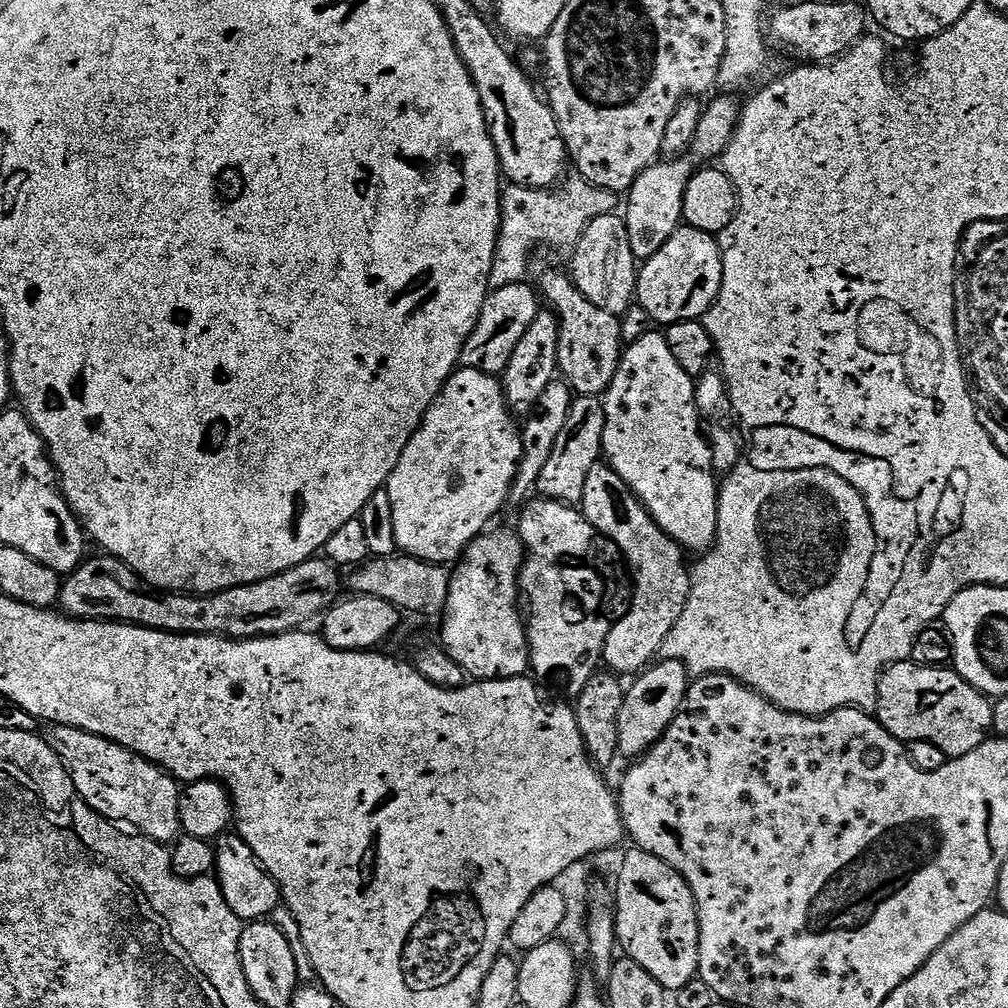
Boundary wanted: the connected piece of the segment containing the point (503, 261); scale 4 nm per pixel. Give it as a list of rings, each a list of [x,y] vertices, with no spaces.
[[[579,174],[570,176],[551,188],[508,184],[503,189],[500,197],[500,241],[496,247],[494,266],[490,270],[489,289],[525,283],[529,279],[528,267],[532,264],[532,255],[539,248],[557,248],[560,252],[571,253],[590,222],[600,215],[617,211],[617,193],[594,186]]]

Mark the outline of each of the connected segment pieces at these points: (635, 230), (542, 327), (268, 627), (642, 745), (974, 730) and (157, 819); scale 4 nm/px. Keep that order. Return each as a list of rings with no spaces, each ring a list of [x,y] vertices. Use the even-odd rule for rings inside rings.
[[[688,158],[661,159],[646,169],[626,193],[628,213],[623,213],[626,230],[629,231],[630,247],[637,261],[649,260],[681,227],[684,218],[684,195],[690,182],[694,165]]]
[[[551,310],[540,311],[534,318],[534,322],[530,322],[524,337],[518,341],[518,347],[514,349],[514,354],[502,373],[504,397],[508,402],[508,408],[517,417],[527,417],[528,413],[540,403],[546,386],[550,386],[550,382],[558,378],[559,342],[560,320]]]
[[[99,554],[85,559],[73,572],[63,577],[59,607],[76,620],[110,620],[122,624],[137,624],[159,632],[174,632],[182,636],[226,636],[230,640],[254,640],[259,636],[277,636],[283,632],[303,629],[307,620],[319,617],[341,599],[340,576],[327,559],[313,558],[262,582],[215,592],[212,596],[193,596],[187,592],[165,592],[148,584],[134,569],[117,558]]]
[[[657,659],[635,677],[636,680],[625,691],[622,714],[618,714],[618,746],[620,756],[639,758],[663,738],[670,722],[680,712],[682,702],[688,693],[690,673],[682,662]]]
[[[911,662],[892,664],[880,674],[875,717],[894,739],[901,742],[930,742],[944,752],[945,757],[955,758],[970,754],[992,732],[993,701],[974,686],[970,686],[951,667],[927,668]]]
[[[54,724],[47,730],[46,739],[50,750],[58,754],[80,797],[100,816],[165,846],[171,845],[181,835],[182,788],[175,778],[163,772],[156,764],[151,764],[146,757],[126,750],[98,734],[90,734],[65,724]]]

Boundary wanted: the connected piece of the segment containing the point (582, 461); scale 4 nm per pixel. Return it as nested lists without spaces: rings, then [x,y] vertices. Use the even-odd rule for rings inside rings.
[[[576,396],[572,401],[570,418],[562,434],[558,434],[558,443],[550,454],[550,459],[542,469],[542,478],[536,483],[539,495],[545,500],[557,500],[563,504],[579,505],[582,490],[586,490],[586,478],[596,464],[601,463],[604,450],[604,401],[599,396]]]

